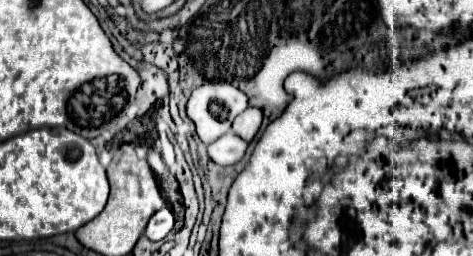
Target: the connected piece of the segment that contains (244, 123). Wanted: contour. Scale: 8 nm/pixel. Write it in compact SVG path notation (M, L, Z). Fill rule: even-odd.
M248 108L248 110L244 110L244 114L240 114L240 116L234 120L232 128L234 128L234 132L236 132L240 138L252 142L252 138L254 138L254 136L258 134L258 130L260 130L260 124L262 124L262 110L258 110L258 108Z

